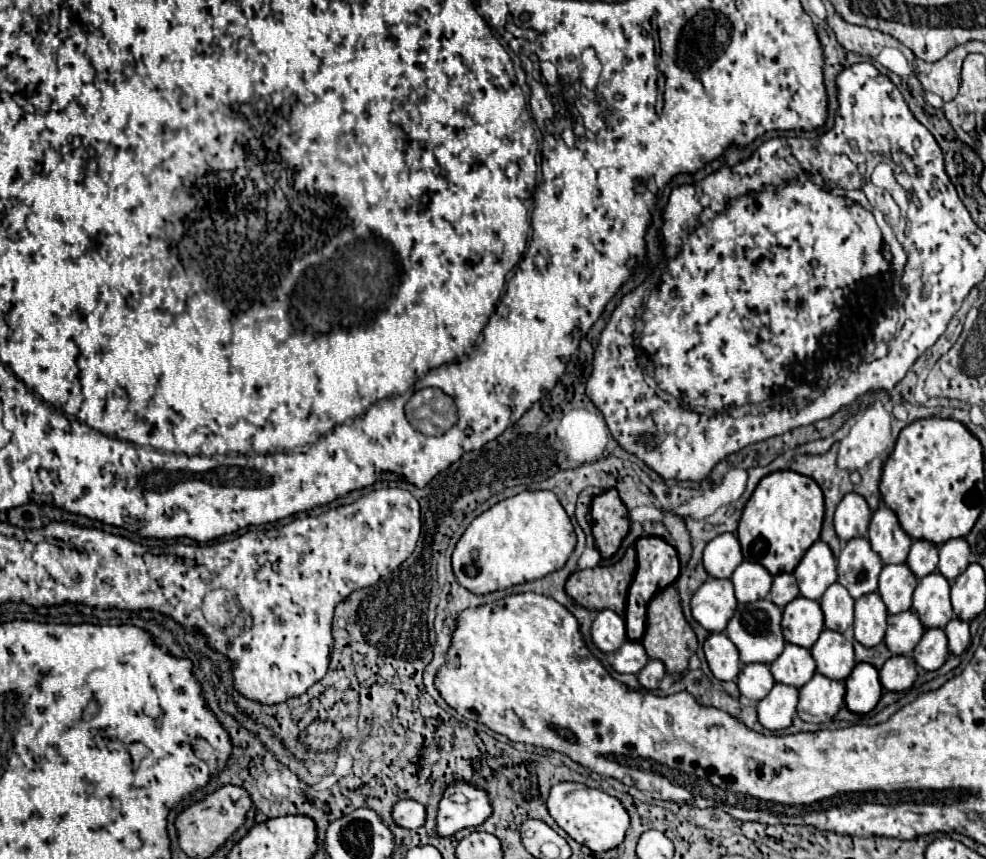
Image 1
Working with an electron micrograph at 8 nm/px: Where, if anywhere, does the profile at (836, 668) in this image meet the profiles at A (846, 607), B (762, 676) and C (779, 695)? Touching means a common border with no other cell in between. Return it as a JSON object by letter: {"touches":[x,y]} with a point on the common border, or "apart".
{"A":{"touches":[833,630]},"B":"apart","C":"apart"}

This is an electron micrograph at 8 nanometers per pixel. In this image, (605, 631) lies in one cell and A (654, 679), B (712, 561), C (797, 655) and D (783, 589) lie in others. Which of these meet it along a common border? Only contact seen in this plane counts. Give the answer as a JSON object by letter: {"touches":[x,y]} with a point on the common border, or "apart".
{"A":"apart","B":"apart","C":"apart","D":"apart"}

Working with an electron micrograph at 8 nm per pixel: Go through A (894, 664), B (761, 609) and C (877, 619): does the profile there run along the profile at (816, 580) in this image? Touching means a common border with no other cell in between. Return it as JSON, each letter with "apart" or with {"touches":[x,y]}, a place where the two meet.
{"A":"apart","B":"apart","C":"apart"}

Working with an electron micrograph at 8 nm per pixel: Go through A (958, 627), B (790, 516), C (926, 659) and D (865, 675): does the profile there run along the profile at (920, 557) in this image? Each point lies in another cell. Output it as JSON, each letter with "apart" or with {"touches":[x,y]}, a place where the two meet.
{"A":"apart","B":"apart","C":"apart","D":"apart"}

